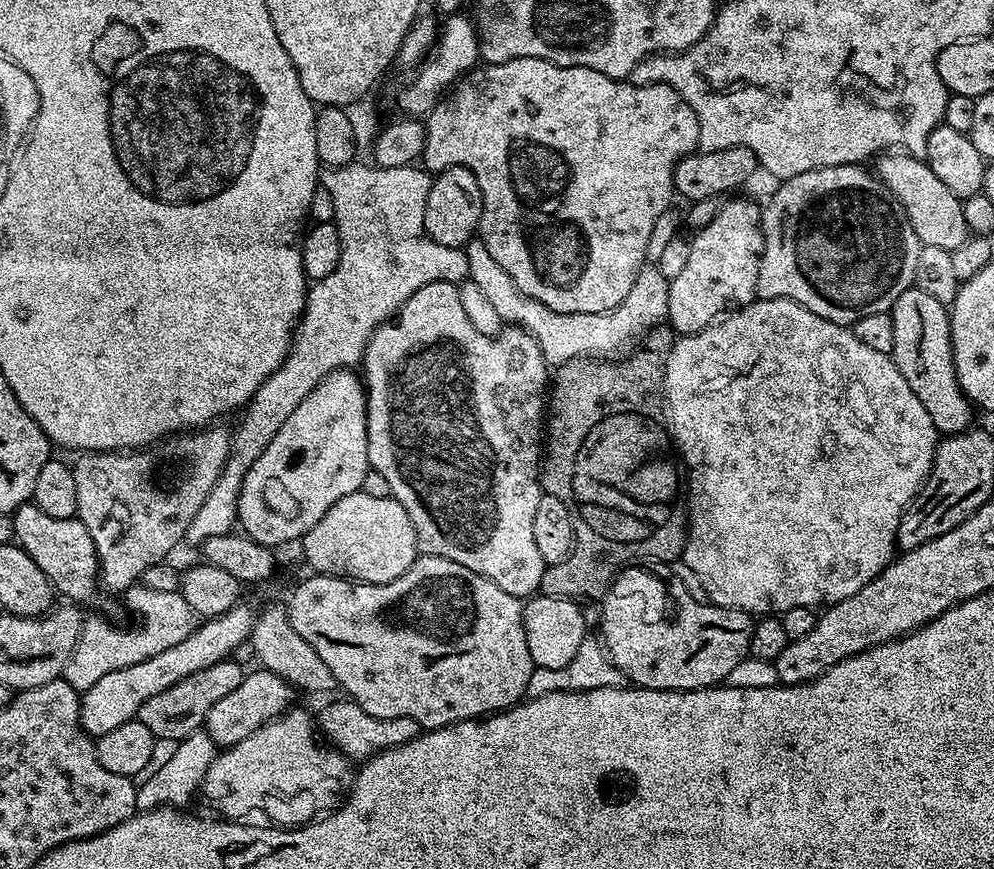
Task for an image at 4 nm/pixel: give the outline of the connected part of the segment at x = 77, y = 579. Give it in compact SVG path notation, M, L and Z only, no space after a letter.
M34 502L24 504L16 512L11 513L12 534L15 543L19 544L34 562L38 562L38 570L46 574L46 578L57 593L65 596L65 601L80 602L88 600L98 589L100 560L96 557L96 547L90 538L90 530L82 526L79 518L50 518L50 514L42 514Z

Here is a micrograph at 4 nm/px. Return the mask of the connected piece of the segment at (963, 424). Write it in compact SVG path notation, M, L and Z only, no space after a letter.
M913 286L901 294L898 302L894 302L891 313L894 350L890 355L902 378L910 382L910 390L914 390L914 394L918 394L918 402L926 406L926 414L930 414L937 433L965 431L973 423L974 408L956 380L956 367L952 364L952 322L949 309Z

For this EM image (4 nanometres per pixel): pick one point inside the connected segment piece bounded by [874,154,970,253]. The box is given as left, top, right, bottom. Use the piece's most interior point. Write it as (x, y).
(938, 219)

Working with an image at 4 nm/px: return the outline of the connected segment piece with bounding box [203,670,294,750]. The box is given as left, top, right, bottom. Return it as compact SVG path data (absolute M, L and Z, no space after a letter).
M263 670L249 671L243 682L234 684L230 694L226 694L226 698L210 706L210 714L204 720L203 727L217 746L227 750L242 742L242 738L250 738L254 730L258 730L271 720L277 720L279 716L289 711L294 704L292 695L294 695L292 685L278 678L278 674Z

